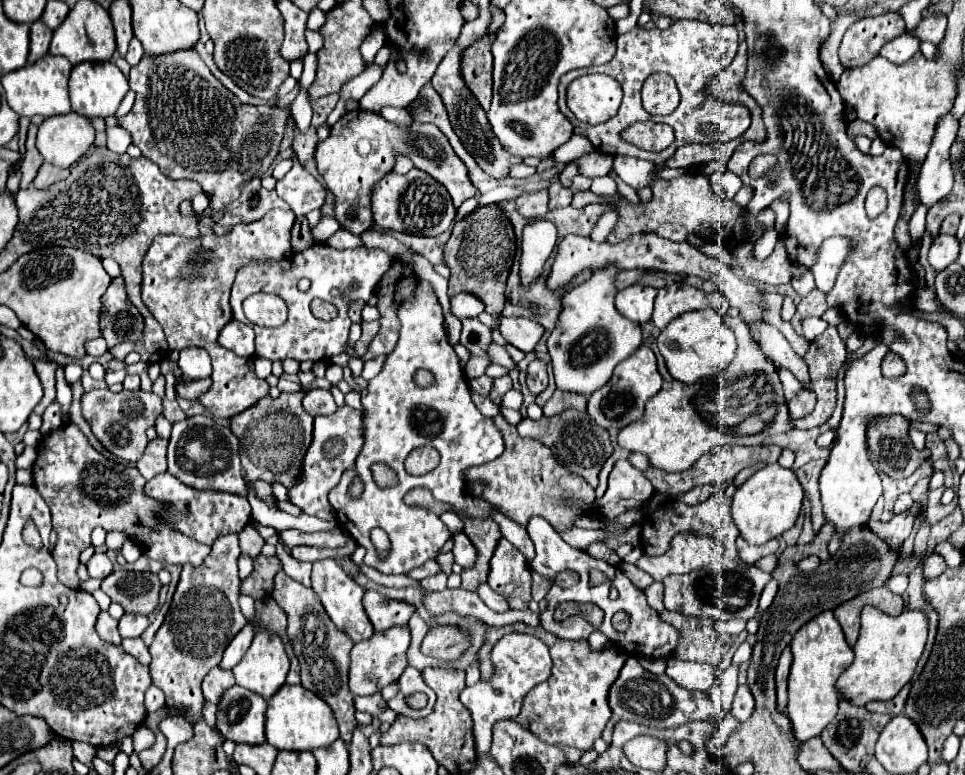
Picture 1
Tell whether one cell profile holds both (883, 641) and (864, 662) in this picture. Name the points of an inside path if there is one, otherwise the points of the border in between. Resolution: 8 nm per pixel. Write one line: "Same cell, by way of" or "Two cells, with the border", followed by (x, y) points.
Same cell, by way of (870, 650)

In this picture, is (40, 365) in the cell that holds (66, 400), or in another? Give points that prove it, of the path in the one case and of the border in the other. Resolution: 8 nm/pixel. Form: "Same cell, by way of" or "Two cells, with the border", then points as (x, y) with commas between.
Two cells, with the border (55, 401), (55, 385), (57, 382), (56, 371), (58, 370), (59, 364)

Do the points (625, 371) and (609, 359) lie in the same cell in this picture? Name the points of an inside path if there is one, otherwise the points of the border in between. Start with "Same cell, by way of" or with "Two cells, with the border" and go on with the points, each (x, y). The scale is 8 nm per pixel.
Two cells, with the border (589, 397), (610, 381), (614, 368), (620, 362), (626, 361), (643, 345)

